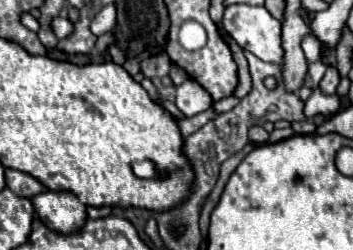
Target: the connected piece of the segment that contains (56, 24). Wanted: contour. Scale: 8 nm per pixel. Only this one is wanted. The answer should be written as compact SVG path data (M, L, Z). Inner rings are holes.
M53 18L53 20L51 20L51 30L55 32L57 38L65 38L65 36L71 34L73 24L71 24L69 20L65 20L65 18Z

